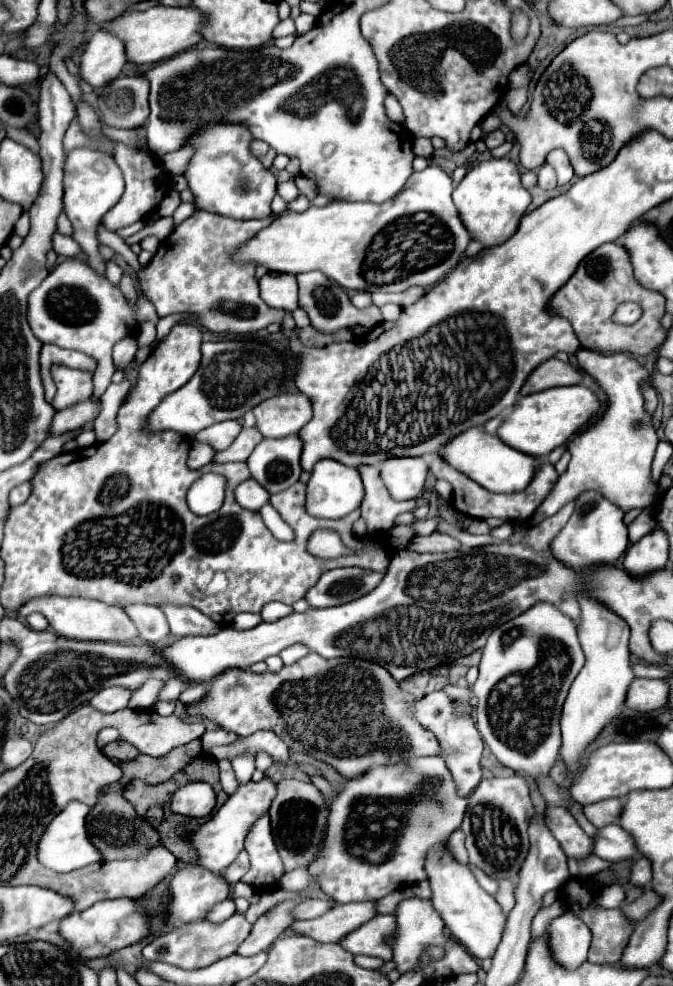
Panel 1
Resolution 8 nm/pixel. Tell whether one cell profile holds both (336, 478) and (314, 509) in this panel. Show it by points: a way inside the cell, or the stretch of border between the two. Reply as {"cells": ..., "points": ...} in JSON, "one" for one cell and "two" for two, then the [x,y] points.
{"cells":"one","points":[[323,507]]}

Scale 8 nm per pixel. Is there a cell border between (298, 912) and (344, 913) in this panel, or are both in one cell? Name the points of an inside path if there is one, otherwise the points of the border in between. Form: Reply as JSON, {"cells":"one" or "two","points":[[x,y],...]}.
{"cells":"two","points":[[294,919],[312,920],[318,918],[319,916],[324,915],[325,912],[330,911],[330,909],[333,907],[333,904]]}

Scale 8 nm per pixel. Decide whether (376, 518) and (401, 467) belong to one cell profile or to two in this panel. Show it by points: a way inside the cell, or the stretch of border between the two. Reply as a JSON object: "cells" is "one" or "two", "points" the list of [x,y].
{"cells":"two","points":[[380,467],[381,478],[391,498],[398,501],[418,500]]}

